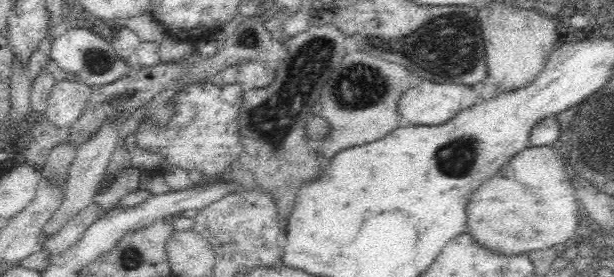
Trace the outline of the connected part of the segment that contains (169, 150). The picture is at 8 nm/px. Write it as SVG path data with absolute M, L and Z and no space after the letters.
M211 82L185 85L174 96L176 111L164 127L141 122L134 132L137 146L164 156L161 166L154 171L163 174L164 169L172 166L185 171L198 170L205 176L220 179L223 170L243 152L237 118L244 91L237 82L222 86Z

